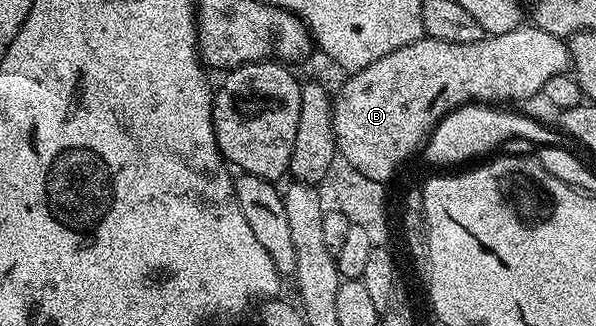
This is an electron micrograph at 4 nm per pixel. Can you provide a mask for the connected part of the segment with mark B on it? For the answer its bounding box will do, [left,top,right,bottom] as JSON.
[331,25,571,184]

